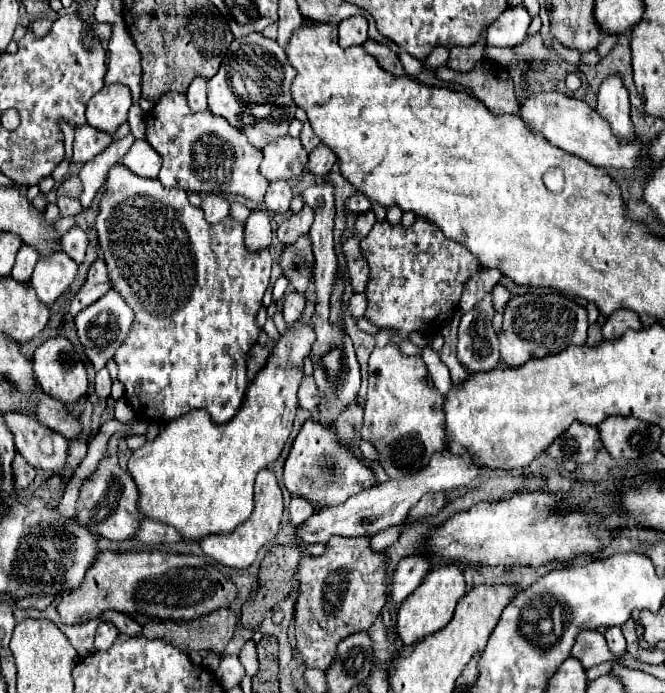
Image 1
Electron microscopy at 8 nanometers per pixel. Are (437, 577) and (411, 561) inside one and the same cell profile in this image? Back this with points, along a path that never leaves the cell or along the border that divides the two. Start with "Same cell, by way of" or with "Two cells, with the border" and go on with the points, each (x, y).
Two cells, with the border (396, 608), (400, 607), (400, 604), (420, 586), (434, 566)

